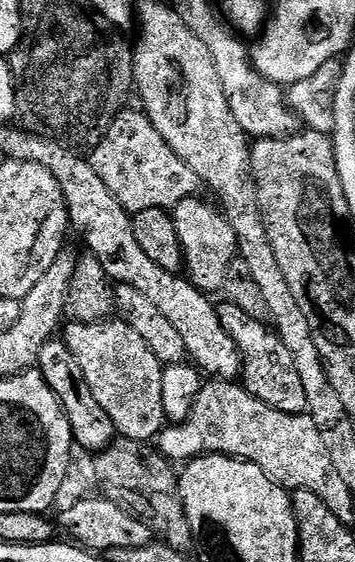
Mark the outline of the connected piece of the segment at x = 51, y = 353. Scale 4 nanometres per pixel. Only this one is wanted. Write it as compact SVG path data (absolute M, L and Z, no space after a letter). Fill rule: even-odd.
M55 337L48 340L40 353L37 366L42 372L44 381L48 381L48 385L56 393L68 417L75 444L86 451L94 451L93 453L101 453L110 448L116 442L112 417L108 417L108 413L104 413L104 409L100 406L100 401L96 401L92 385L88 385L84 369L80 369L80 361L76 361L76 357L70 352L65 338Z

